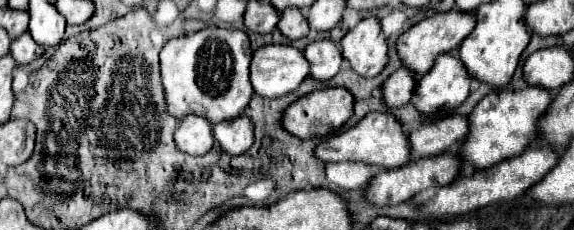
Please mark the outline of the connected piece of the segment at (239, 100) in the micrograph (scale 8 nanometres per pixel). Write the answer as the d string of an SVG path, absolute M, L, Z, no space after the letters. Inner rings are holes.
M206 27L192 35L170 39L160 51L162 89L168 113L176 119L192 113L210 119L212 125L240 117L254 93L248 79L250 59L250 41L238 29Z

